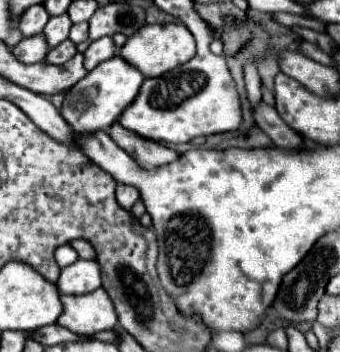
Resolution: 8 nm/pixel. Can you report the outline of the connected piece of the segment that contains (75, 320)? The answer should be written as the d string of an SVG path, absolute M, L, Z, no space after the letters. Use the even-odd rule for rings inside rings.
M95 289L87 295L61 295L61 301L63 313L57 323L73 333L91 335L117 325L117 313L105 289Z

